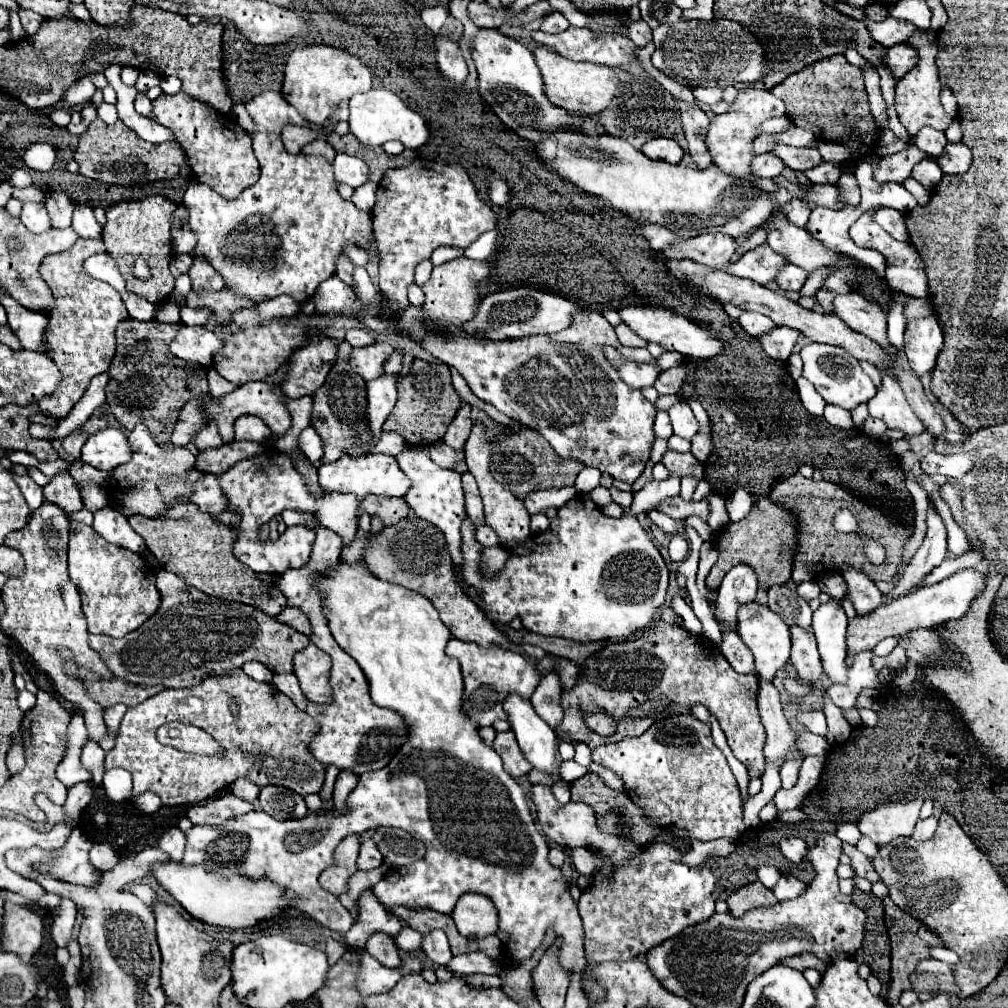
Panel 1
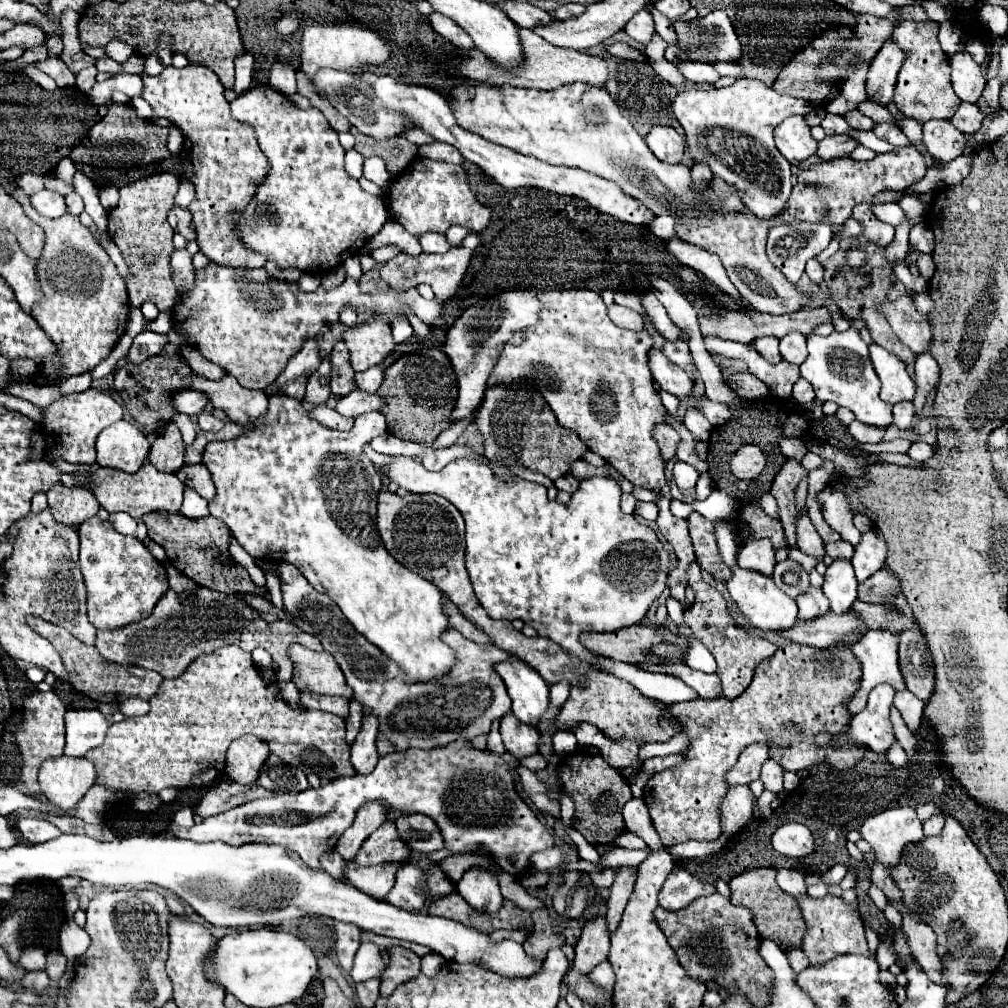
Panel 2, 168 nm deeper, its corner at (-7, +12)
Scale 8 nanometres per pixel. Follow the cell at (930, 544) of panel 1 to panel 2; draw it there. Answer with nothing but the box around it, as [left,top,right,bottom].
[858,570,902,604]

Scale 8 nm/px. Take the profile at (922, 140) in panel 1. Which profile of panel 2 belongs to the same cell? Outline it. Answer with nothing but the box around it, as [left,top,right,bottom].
[924,120,966,162]

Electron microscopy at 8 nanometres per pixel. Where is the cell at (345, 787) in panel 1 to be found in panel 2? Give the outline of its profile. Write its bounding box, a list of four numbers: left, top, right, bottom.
[350,716,380,774]

